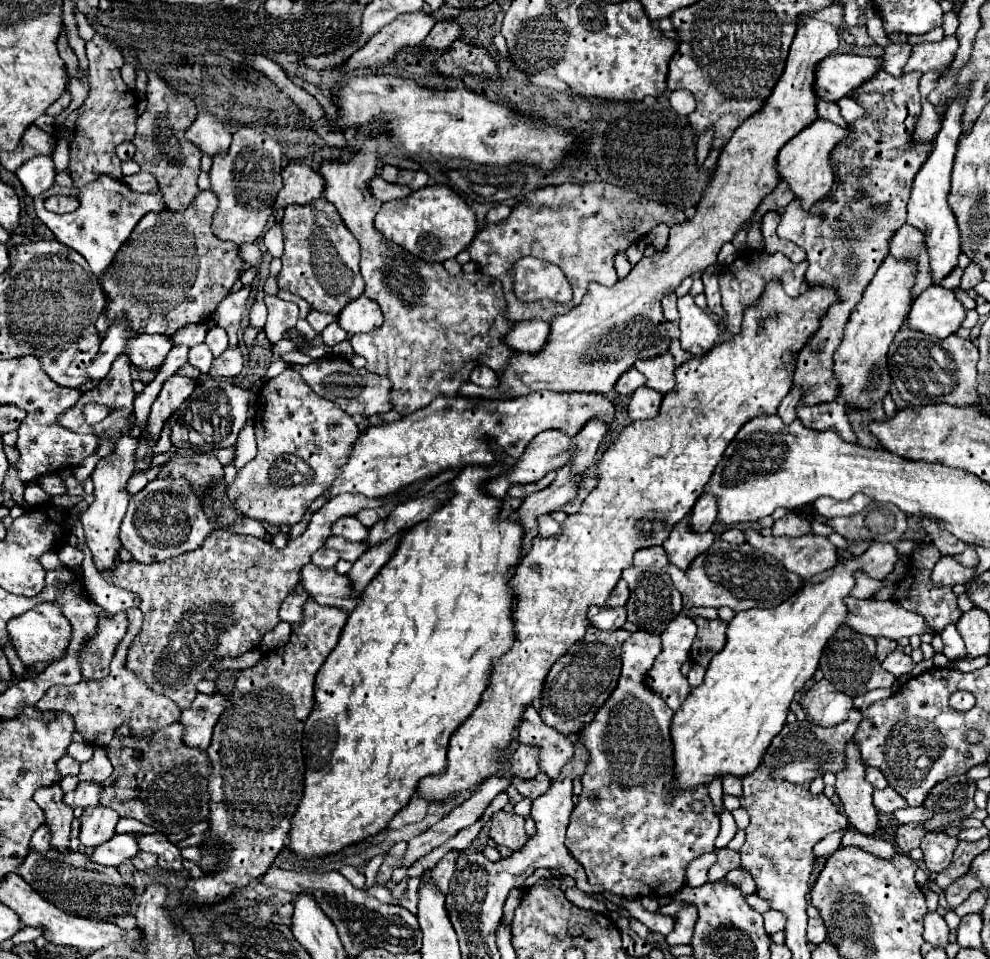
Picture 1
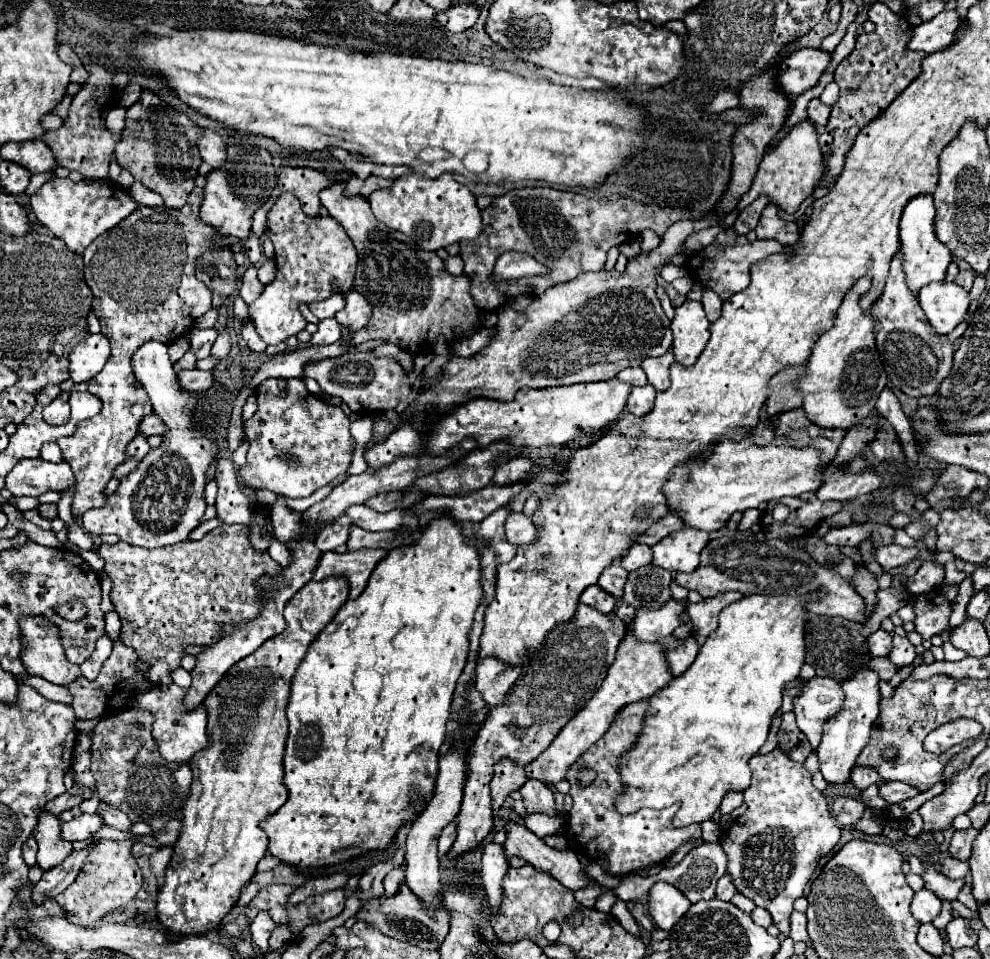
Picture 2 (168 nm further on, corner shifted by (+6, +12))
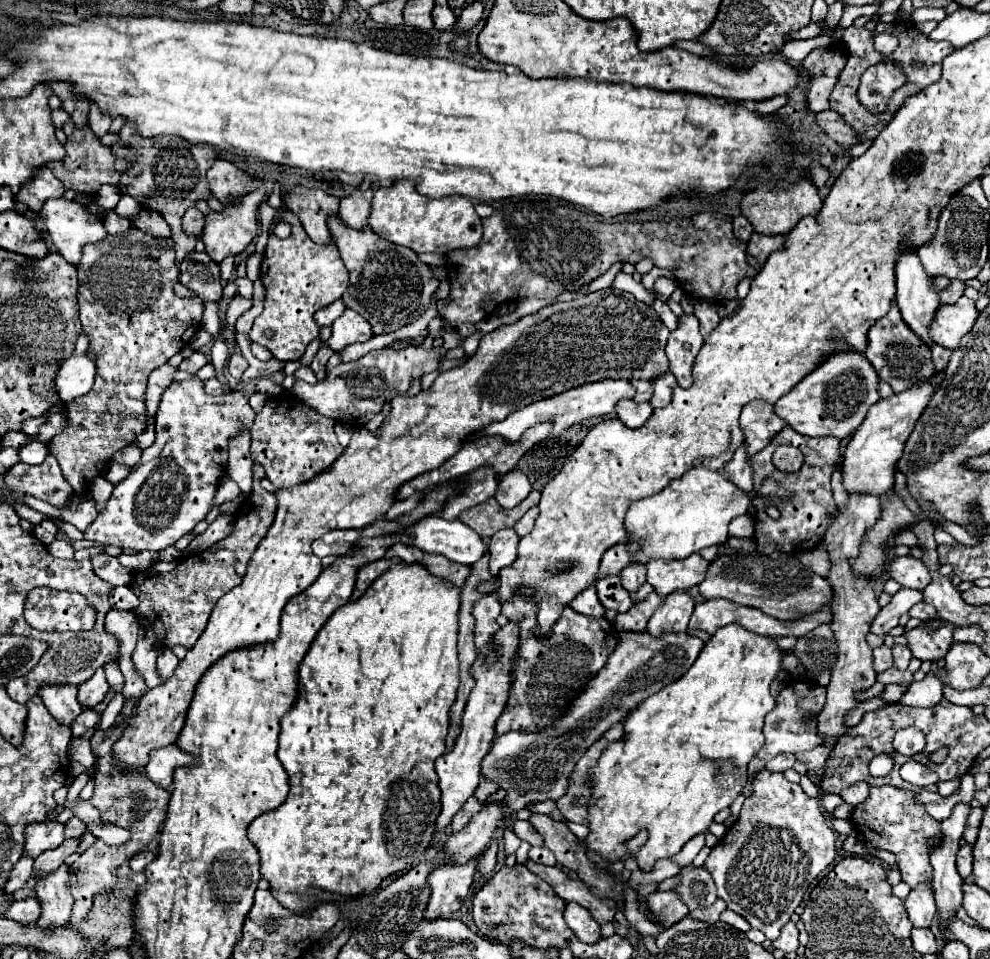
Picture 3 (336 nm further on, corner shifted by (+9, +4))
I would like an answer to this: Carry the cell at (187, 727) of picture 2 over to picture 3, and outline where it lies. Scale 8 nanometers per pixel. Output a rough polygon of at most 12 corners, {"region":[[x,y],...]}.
{"region":[[177,744],[153,750],[145,774],[161,788],[173,784],[173,770],[193,756]]}

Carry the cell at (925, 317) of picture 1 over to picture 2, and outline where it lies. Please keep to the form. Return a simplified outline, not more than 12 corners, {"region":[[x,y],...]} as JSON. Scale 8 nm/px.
{"region":[[954,282],[926,284],[918,302],[938,334],[966,318],[968,292]]}

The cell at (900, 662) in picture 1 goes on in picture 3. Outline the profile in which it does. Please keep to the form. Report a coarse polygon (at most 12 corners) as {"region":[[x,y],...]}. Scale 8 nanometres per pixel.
{"region":[[895,644],[893,658],[899,670],[907,670],[911,652]]}

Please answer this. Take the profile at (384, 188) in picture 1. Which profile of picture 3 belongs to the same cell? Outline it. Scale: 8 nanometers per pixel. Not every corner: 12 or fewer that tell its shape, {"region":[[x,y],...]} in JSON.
{"region":[[373,190],[341,200],[341,220],[355,230],[369,226]]}

